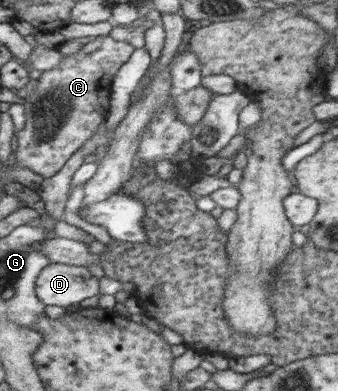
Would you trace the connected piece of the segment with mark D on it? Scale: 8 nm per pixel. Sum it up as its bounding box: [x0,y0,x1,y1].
[35,263,100,307]

